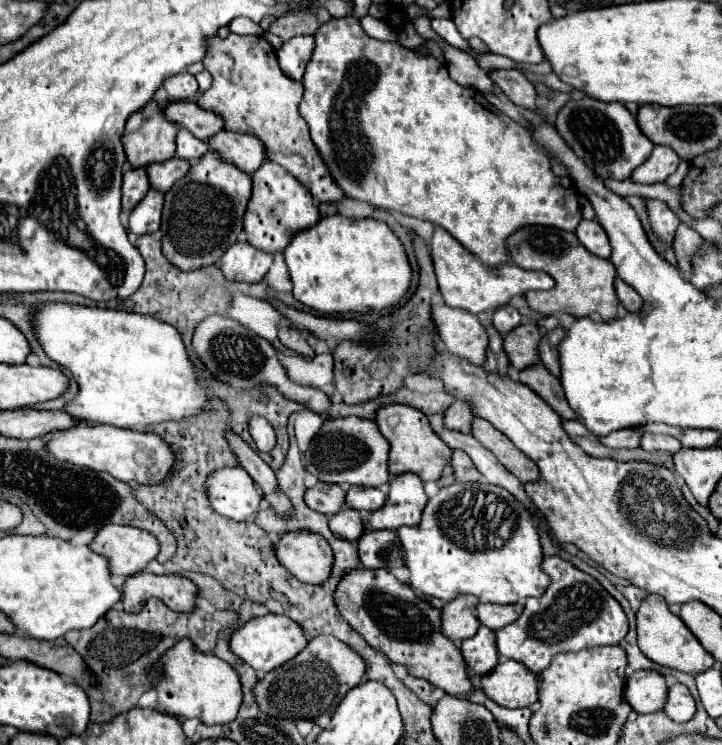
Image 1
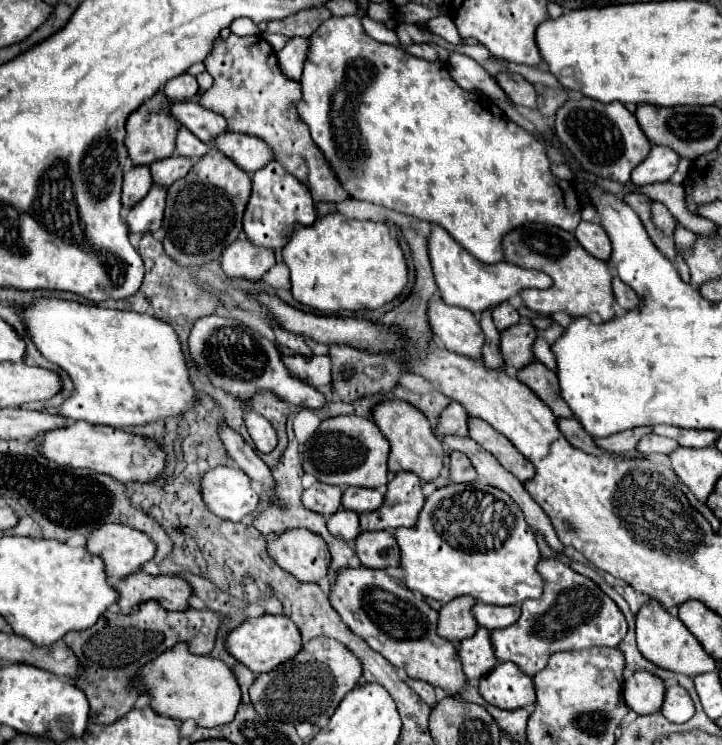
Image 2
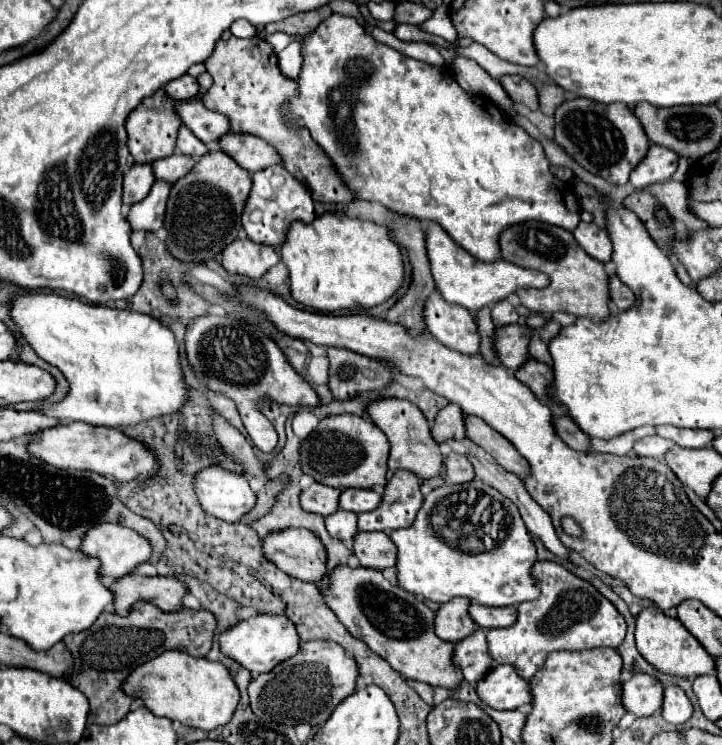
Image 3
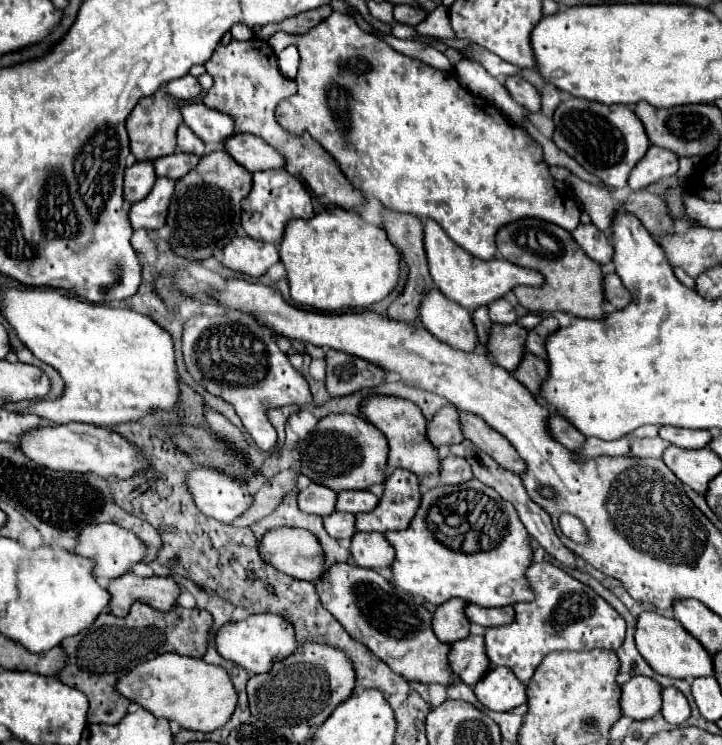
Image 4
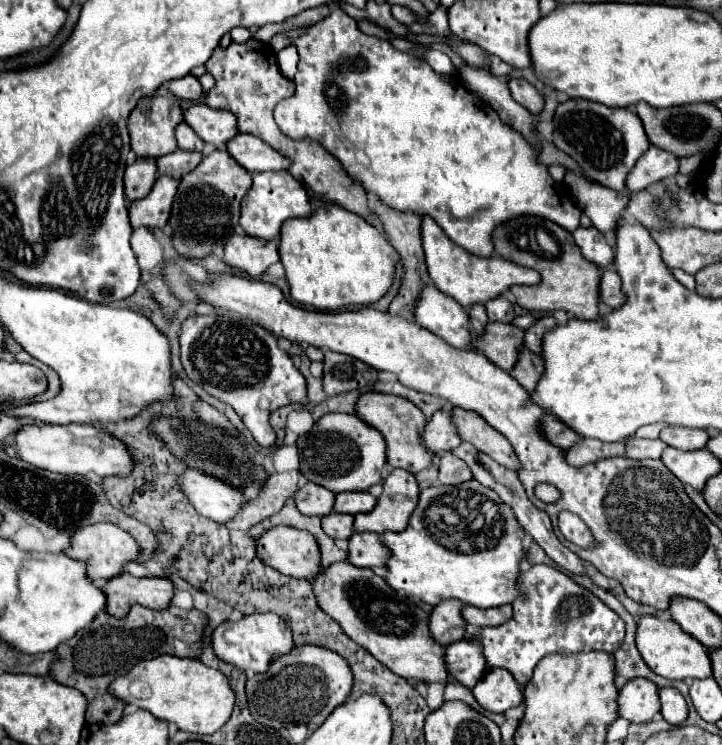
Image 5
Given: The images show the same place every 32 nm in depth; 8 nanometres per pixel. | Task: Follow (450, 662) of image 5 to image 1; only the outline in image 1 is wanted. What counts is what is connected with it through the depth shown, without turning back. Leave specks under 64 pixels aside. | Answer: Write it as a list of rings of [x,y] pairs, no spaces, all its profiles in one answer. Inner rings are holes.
[[[480,626],[474,638],[464,640],[460,650],[472,676],[488,674],[500,662],[500,656],[496,654],[496,634],[486,626]]]

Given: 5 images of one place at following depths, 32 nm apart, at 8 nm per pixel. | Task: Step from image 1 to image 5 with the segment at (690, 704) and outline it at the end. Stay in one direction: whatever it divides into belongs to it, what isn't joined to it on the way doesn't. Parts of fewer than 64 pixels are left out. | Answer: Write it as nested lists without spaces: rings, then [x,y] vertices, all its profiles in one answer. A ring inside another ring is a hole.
[[[660,688],[660,702],[662,702],[662,716],[668,724],[680,726],[688,718],[686,698],[676,688]]]

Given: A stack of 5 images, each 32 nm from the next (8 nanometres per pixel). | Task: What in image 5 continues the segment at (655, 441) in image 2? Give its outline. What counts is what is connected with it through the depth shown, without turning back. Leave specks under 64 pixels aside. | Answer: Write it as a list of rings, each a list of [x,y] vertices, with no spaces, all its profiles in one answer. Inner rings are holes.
[[[630,438],[626,442],[626,454],[628,458],[634,460],[644,460],[644,458],[660,458],[662,450],[666,448],[666,444],[656,438],[656,440],[646,440],[646,438]]]

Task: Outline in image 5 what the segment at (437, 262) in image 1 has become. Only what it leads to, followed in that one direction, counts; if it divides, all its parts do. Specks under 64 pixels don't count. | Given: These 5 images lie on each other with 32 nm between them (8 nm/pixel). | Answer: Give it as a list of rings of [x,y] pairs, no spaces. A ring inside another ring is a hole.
[[[424,216],[424,220],[422,220],[422,244],[424,244],[428,274],[430,274],[432,282],[436,284],[436,288],[440,292],[454,298],[464,308],[472,308],[474,304],[486,304],[488,300],[498,298],[502,292],[510,290],[516,284],[528,284],[528,286],[540,284],[540,274],[536,270],[518,266],[500,256],[478,258],[478,256],[466,252],[464,248],[460,248],[458,244],[448,240],[444,230],[430,216]]]

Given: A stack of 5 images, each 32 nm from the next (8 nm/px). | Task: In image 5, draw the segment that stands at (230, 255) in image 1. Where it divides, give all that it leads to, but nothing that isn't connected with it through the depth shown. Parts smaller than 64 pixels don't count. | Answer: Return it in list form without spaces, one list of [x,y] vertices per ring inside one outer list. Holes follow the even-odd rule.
[[[232,236],[224,246],[224,262],[230,268],[242,270],[252,278],[262,276],[268,266],[276,264],[278,258],[278,242],[266,242],[252,236]]]

